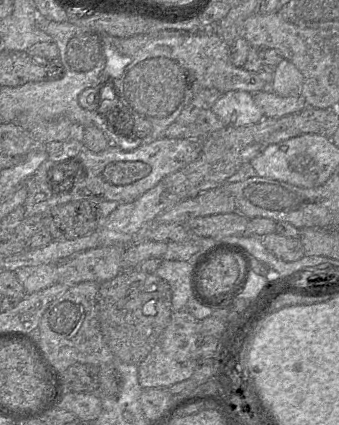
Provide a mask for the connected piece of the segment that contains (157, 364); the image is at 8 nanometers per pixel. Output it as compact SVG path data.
M185 310L176 311L168 326L145 359L138 364L138 378L142 389L168 388L190 379L197 361L198 320Z

